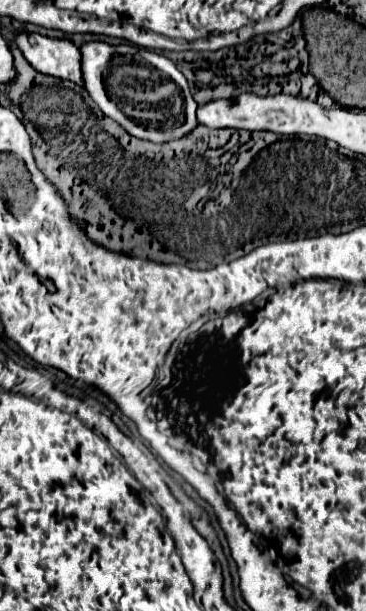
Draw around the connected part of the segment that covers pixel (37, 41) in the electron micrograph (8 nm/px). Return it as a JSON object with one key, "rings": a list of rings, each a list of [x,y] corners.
{"rings":[[[21,33],[17,37],[17,47],[39,73],[83,85],[81,51],[71,41],[49,39],[37,33]]]}

